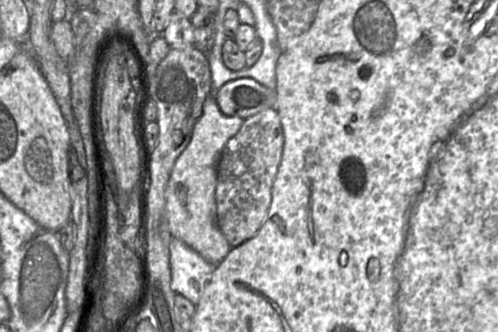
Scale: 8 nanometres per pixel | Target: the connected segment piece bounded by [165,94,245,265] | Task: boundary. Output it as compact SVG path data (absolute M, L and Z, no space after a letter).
M210 94L204 101L203 113L194 126L188 146L175 161L165 191L166 215L172 237L184 242L213 265L218 265L232 249L217 223L215 190L218 177L218 163L225 144L238 133L244 120L240 117L224 115L215 100L214 94Z

